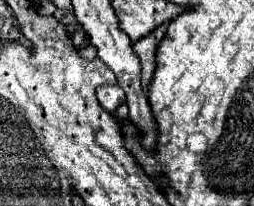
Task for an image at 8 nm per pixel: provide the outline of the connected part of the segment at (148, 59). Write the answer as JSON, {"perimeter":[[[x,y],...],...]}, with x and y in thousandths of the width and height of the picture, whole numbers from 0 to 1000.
{"perimeter":[[[657,107],[634,117],[626,136],[610,136],[587,175],[563,175],[555,194],[524,204],[524,243],[555,291],[555,408],[563,408],[563,427],[579,427],[579,408],[594,398],[602,330],[610,330],[610,223],[650,175],[650,155],[657,155]]]}

